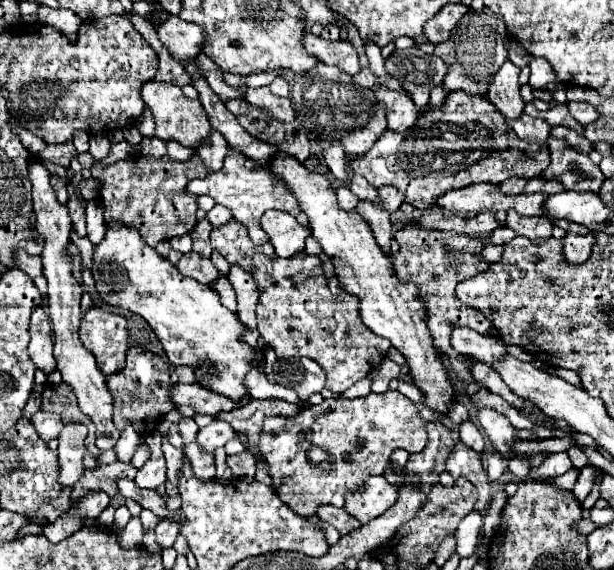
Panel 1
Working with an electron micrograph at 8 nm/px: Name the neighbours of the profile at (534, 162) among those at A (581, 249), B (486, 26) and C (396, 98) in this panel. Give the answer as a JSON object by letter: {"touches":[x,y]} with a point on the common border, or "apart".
{"A":"apart","B":{"touches":[467,92]},"C":{"touches":[408,128]}}

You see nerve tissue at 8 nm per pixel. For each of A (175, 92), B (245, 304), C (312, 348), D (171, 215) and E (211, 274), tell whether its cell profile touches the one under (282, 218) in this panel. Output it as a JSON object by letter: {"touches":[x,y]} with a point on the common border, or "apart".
{"A":"apart","B":"apart","C":{"touches":[282,256]},"D":"apart","E":"apart"}

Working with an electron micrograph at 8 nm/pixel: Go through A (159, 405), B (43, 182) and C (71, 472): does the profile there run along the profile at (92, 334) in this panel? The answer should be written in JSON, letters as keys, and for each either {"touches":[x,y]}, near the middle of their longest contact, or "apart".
{"A":{"touches":[124,364]},"B":{"touches":[87,348]},"C":"apart"}

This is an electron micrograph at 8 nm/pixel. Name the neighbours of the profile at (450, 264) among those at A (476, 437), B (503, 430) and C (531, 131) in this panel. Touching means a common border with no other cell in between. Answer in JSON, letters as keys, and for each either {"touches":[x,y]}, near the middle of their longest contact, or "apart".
{"A":"apart","B":"apart","C":"apart"}

